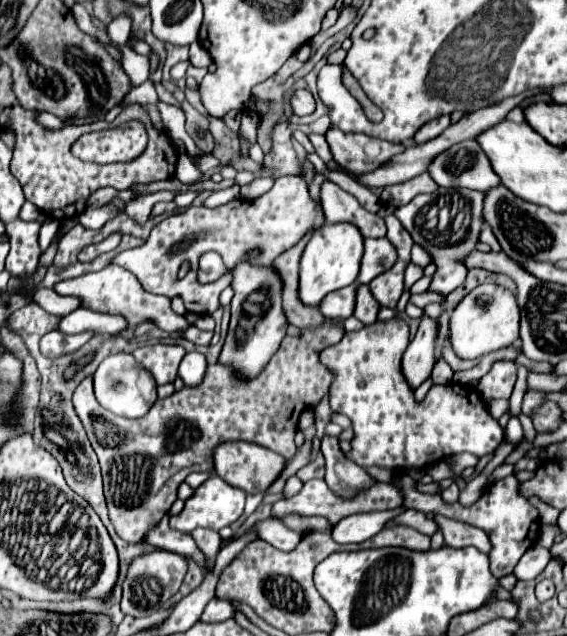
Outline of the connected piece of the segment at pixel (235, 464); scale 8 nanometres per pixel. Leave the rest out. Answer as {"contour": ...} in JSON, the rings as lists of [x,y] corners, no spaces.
{"contour":[[[227,441],[223,445],[217,445],[213,453],[213,465],[215,465],[215,473],[229,485],[239,487],[247,493],[261,493],[261,491],[267,491],[269,485],[279,477],[281,469],[285,467],[285,459],[255,443]]]}

